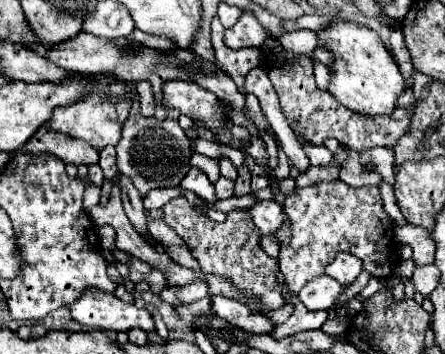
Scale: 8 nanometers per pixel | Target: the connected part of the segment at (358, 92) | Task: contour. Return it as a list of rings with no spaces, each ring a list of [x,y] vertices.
[[[333,19],[325,29],[317,31],[317,47],[333,55],[327,89],[341,101],[341,105],[367,115],[389,115],[393,111],[395,99],[403,91],[403,77],[375,31],[355,21]]]

